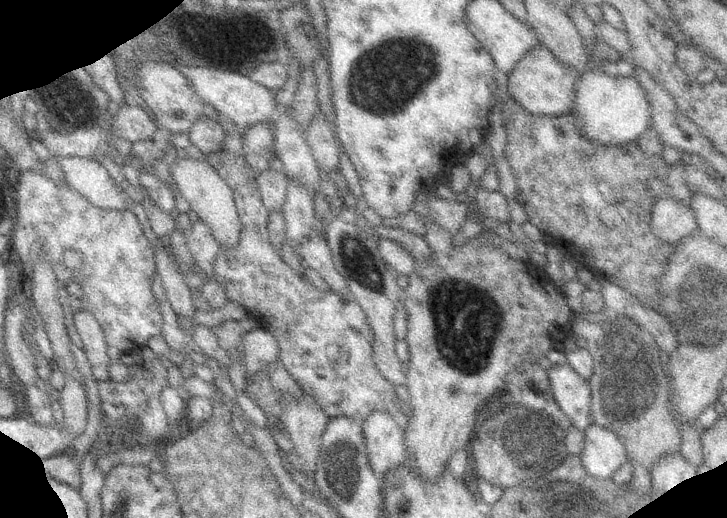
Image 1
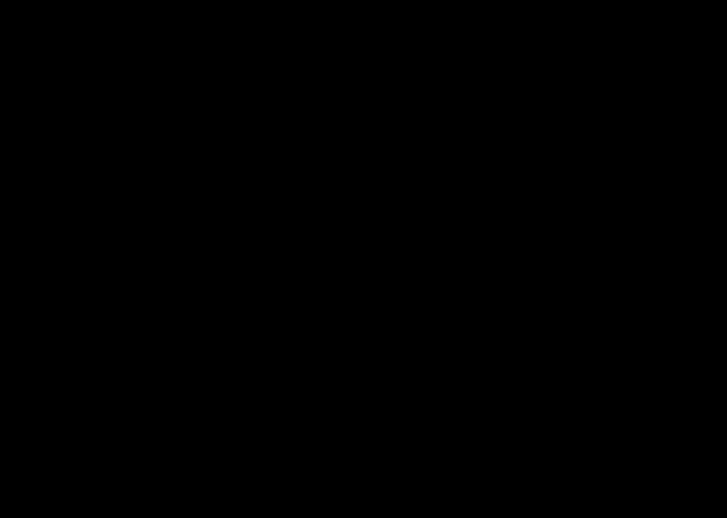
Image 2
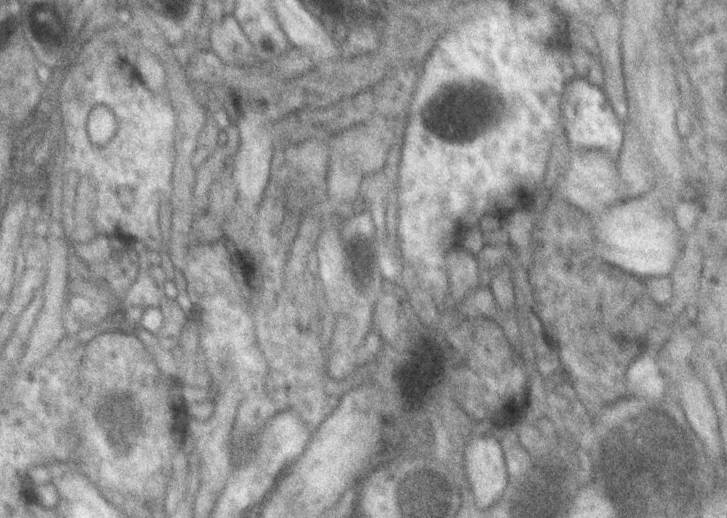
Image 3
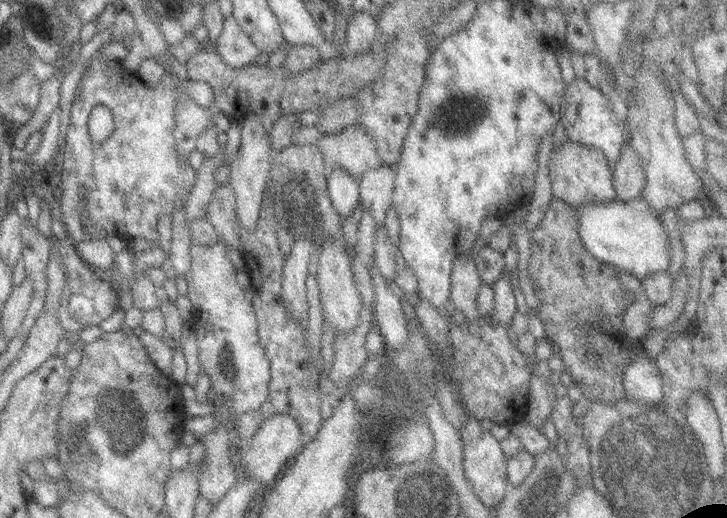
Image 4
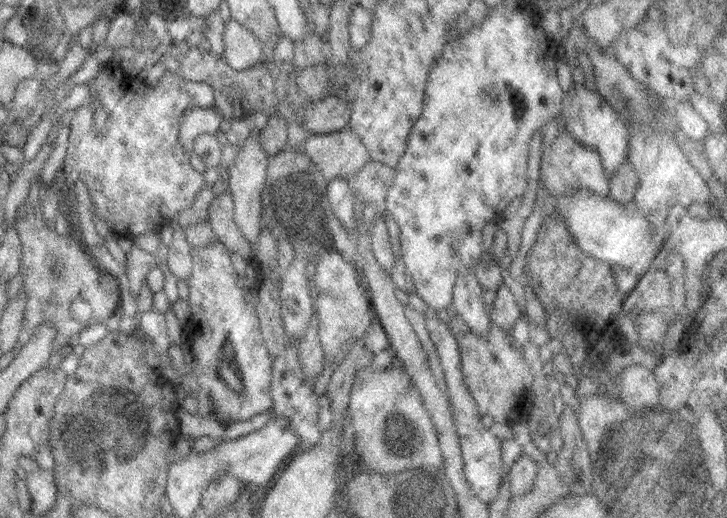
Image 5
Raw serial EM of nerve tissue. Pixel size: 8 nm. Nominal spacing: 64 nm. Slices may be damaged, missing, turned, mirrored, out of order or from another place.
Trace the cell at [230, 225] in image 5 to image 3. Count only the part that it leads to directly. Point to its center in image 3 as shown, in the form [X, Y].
[222, 197]

